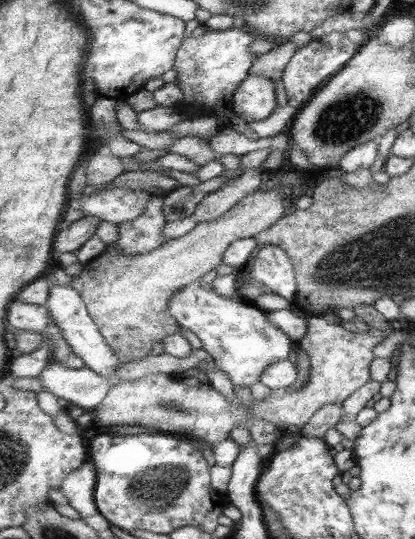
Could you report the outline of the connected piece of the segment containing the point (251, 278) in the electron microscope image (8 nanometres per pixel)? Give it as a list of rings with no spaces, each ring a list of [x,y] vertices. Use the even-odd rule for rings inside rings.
[[[268,245],[259,253],[255,263],[242,267],[238,279],[241,283],[251,283],[267,287],[282,295],[292,303],[298,298],[299,282],[291,256],[281,246]]]

